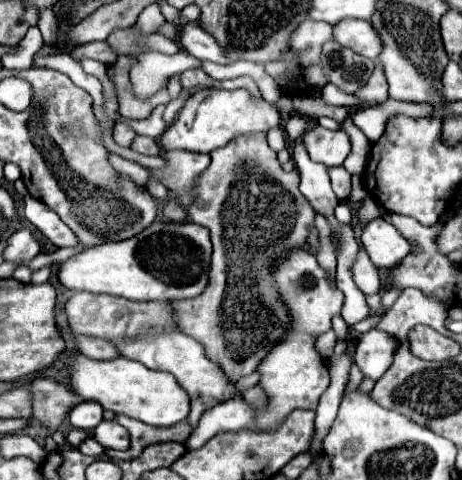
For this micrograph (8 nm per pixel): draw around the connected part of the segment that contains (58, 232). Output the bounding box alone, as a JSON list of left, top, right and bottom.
[24,194,78,247]

